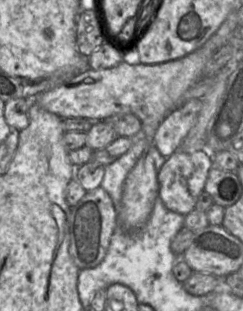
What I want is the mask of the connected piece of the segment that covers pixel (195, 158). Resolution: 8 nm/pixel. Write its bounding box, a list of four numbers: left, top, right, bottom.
[157,149,213,216]

